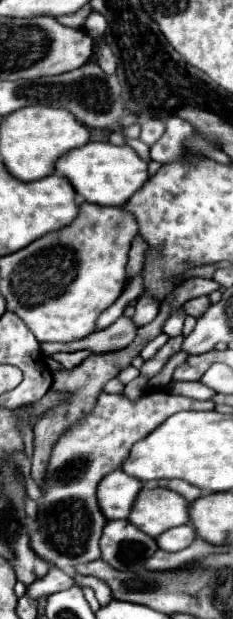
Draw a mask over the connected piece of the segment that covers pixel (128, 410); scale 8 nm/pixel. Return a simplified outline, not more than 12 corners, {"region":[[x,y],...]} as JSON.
{"region":[[165,389],[101,393],[53,447],[33,553],[99,559],[97,483],[173,413]]}

